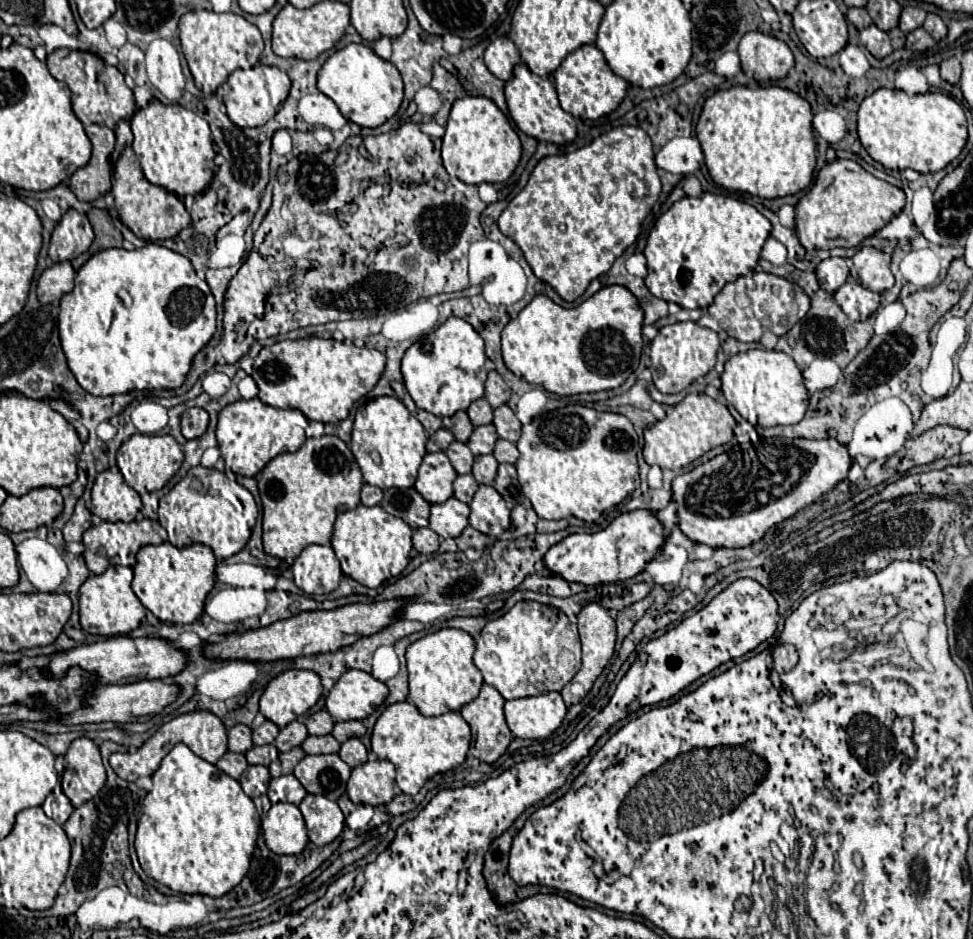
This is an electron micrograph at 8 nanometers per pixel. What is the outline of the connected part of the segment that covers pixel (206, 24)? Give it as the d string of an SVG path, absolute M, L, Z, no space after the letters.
M189 11L178 24L181 51L193 73L197 89L211 95L235 69L249 69L259 61L263 53L263 39L255 25L245 21L235 13L215 13L215 11Z

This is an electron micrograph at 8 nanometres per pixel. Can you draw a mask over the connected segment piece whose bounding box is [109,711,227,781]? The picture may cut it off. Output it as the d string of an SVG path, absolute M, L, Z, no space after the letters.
M191 711L191 713L183 713L173 717L171 721L163 723L157 733L153 737L149 737L137 751L133 753L113 753L109 763L113 767L113 771L127 781L137 781L139 777L151 777L161 759L177 745L177 743L185 743L195 755L199 755L201 759L209 761L209 763L217 763L221 759L221 755L227 751L227 731L225 725L221 723L221 719L217 715L213 715L211 711Z

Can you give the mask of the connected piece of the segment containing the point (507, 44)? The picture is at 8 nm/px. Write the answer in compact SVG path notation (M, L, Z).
M497 37L487 49L485 49L485 65L487 69L507 81L513 77L513 67L519 63L519 51L515 43L509 37Z

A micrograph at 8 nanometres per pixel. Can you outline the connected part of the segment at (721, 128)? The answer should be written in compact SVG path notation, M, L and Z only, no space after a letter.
M735 85L717 91L705 101L695 131L705 155L705 165L709 169L709 175L717 185L729 191L743 191L743 193L759 195L763 199L775 199L803 191L813 179L817 145L815 145L811 119L813 119L811 105L789 89L777 85L757 87L757 89Z

